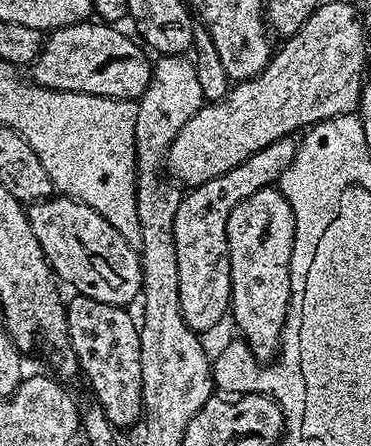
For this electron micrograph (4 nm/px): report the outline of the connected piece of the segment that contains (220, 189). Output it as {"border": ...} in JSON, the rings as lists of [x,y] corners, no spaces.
{"border":[[[285,136],[276,142],[272,142],[272,146],[268,146],[264,150],[260,150],[256,154],[249,156],[244,162],[240,162],[240,166],[236,166],[232,170],[228,170],[223,176],[217,176],[214,180],[209,180],[207,184],[200,184],[191,187],[185,193],[180,202],[180,210],[176,210],[176,222],[174,223],[174,237],[176,238],[176,266],[180,266],[180,310],[184,314],[184,322],[192,329],[193,332],[206,334],[209,328],[214,328],[222,320],[222,315],[227,315],[230,307],[230,255],[228,254],[228,234],[226,227],[228,226],[228,214],[236,205],[244,198],[248,198],[248,194],[252,194],[261,188],[271,187],[281,176],[283,170],[292,162],[292,158],[298,149],[298,140],[294,136]]]}

